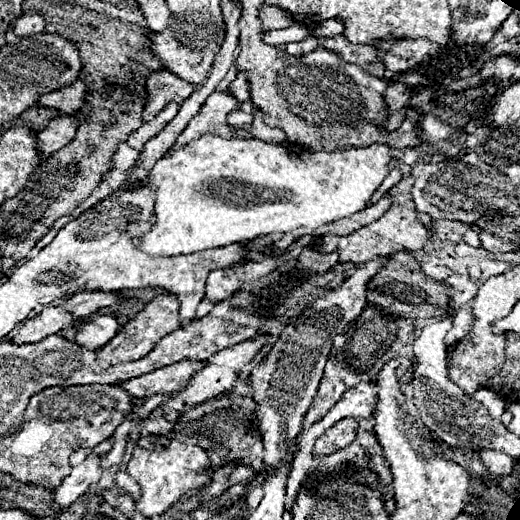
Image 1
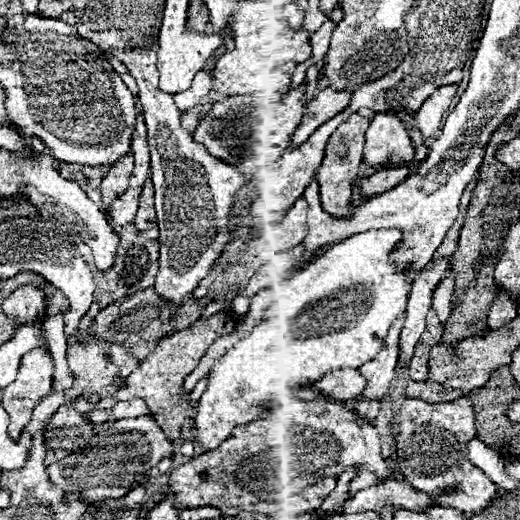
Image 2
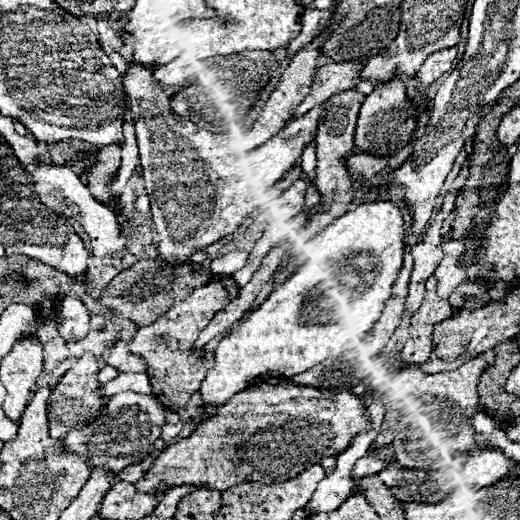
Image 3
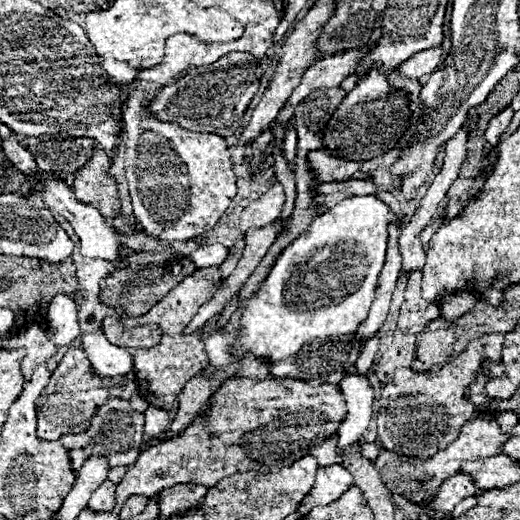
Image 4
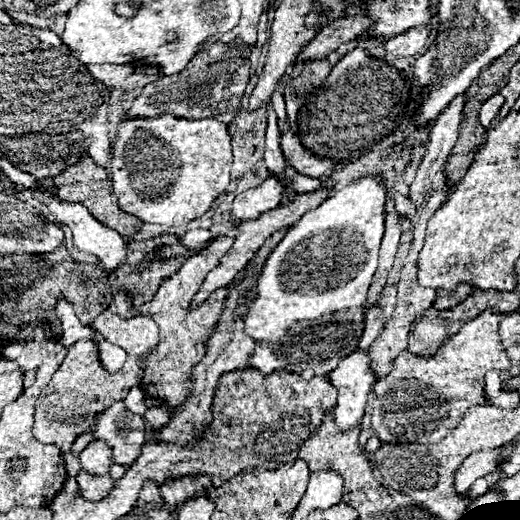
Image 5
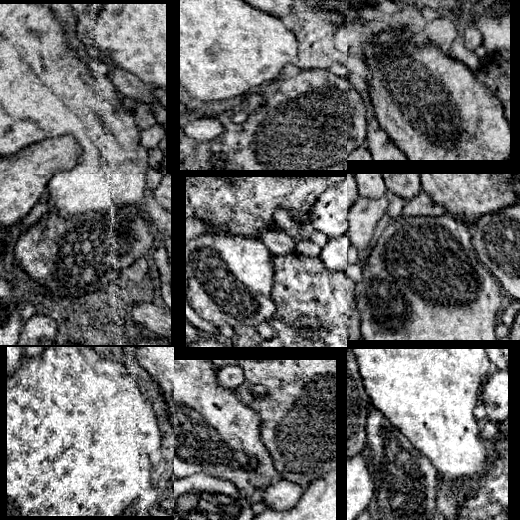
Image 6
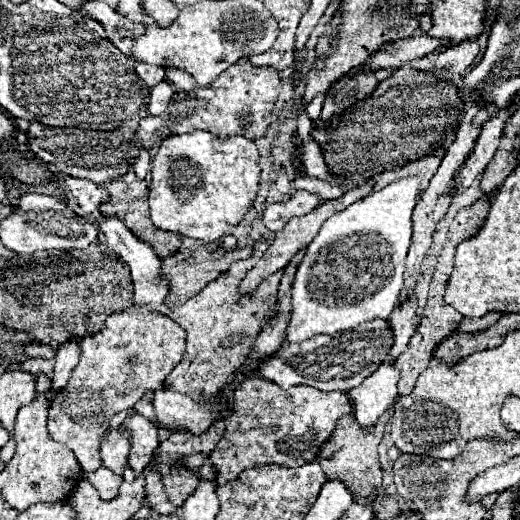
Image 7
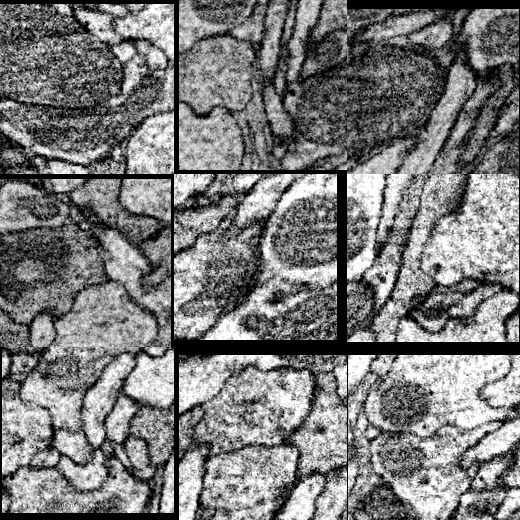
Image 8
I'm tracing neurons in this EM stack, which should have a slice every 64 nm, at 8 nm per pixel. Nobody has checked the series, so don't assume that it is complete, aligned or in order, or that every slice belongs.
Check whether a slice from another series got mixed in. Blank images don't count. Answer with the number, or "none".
6

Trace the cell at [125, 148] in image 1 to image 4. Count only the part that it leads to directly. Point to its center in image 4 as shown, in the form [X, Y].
[491, 247]

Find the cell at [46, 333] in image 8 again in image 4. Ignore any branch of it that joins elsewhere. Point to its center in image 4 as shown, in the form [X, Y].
[31, 479]

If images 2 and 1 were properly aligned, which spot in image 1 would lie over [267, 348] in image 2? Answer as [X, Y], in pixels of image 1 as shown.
[290, 207]

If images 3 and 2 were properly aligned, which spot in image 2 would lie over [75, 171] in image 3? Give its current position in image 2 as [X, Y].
[88, 193]

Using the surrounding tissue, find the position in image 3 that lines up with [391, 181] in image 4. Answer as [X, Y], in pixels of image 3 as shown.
[409, 184]

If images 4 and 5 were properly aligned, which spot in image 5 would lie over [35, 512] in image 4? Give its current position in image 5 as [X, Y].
[29, 506]

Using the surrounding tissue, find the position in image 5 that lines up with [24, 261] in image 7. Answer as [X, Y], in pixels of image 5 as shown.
[1, 265]

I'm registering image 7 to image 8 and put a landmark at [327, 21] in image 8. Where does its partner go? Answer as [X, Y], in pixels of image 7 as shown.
[352, 52]

